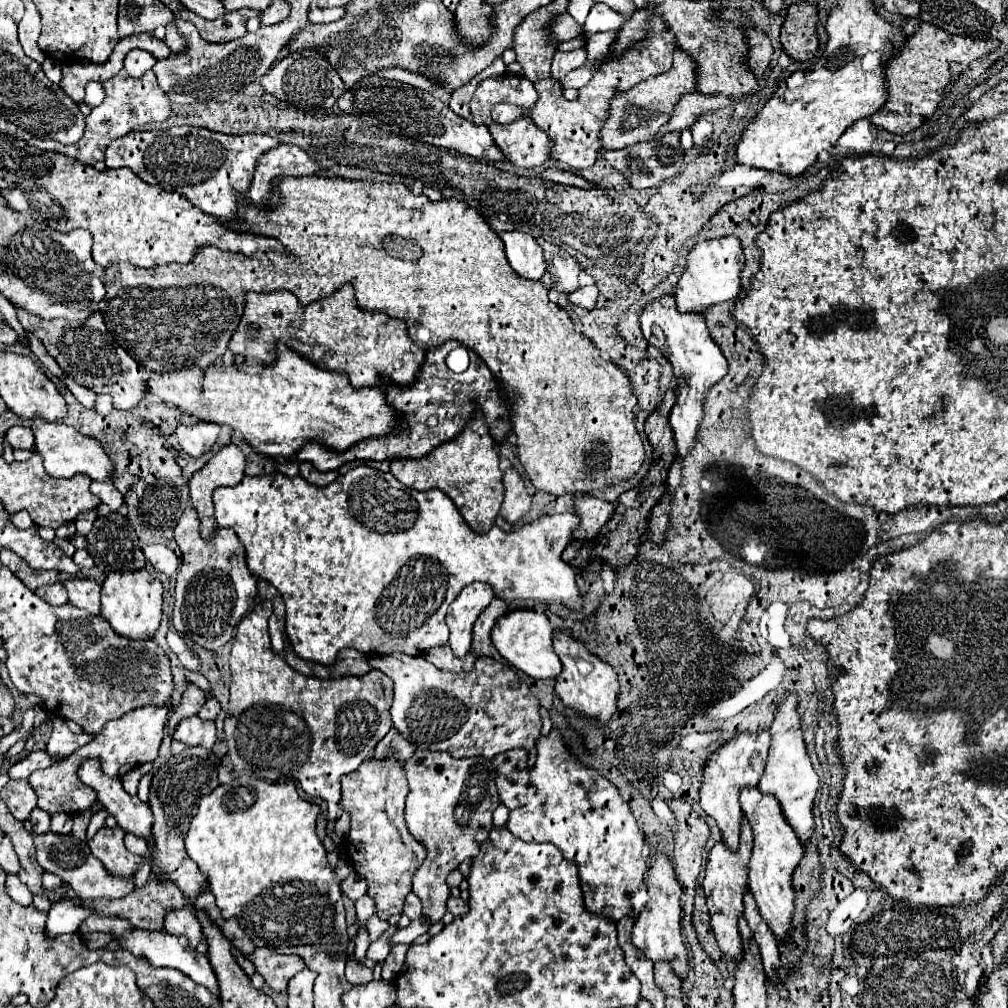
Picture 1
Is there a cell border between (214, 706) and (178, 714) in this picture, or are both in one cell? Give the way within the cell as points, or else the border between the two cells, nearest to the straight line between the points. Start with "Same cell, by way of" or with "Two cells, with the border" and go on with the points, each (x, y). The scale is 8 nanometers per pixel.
Two cells, with the border (198, 715), (198, 713), (201, 711), (201, 708), (203, 708), (203, 706), (208, 702), (208, 697)

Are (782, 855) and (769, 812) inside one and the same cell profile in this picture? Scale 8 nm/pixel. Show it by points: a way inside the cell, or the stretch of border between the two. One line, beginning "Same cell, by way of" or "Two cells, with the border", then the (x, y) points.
Same cell, by way of (774, 834)

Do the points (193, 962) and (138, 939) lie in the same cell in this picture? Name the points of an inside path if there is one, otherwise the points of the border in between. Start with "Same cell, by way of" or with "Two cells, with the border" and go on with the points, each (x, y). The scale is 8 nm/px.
Same cell, by way of (166, 956)

